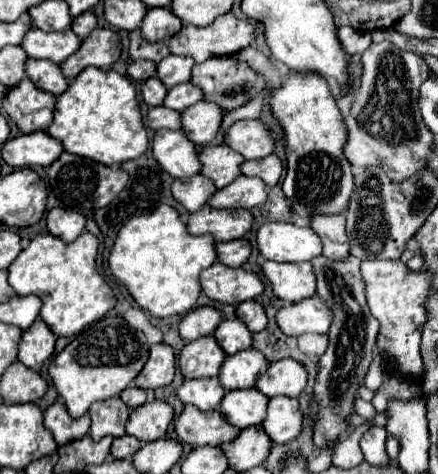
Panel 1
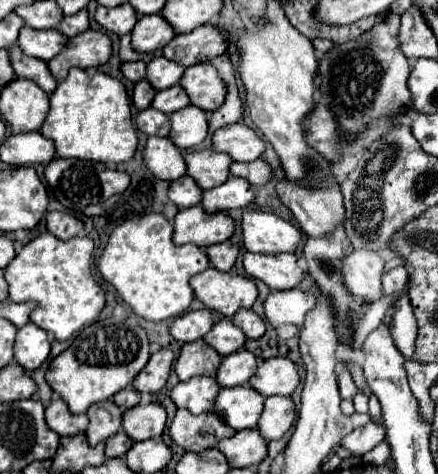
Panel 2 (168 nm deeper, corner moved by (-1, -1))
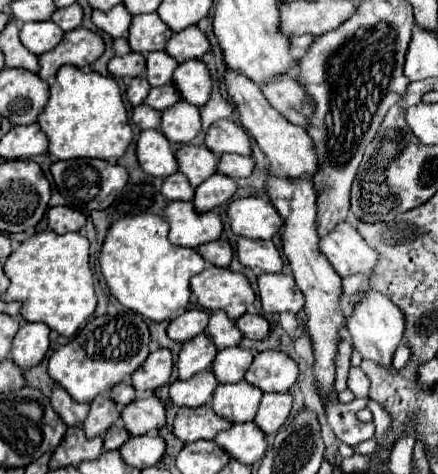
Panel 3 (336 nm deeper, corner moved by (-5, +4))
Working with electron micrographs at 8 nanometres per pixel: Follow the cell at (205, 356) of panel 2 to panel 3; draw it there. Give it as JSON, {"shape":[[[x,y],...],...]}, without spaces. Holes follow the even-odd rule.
{"shape":[[[198,334],[196,338],[184,342],[178,354],[178,364],[176,364],[180,378],[188,380],[196,372],[210,370],[216,354],[218,354],[218,348],[212,344],[212,340],[206,334]]]}

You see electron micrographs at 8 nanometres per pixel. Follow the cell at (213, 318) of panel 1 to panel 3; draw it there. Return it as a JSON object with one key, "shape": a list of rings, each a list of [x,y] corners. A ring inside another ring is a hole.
{"shape":[[[192,308],[192,310],[182,312],[180,316],[176,316],[170,322],[168,336],[176,342],[186,342],[186,340],[192,340],[194,336],[202,334],[206,324],[208,324],[208,312]]]}

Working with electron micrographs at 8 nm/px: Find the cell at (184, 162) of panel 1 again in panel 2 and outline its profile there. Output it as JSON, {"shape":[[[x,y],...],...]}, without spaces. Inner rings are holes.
{"shape":[[[148,137],[144,165],[162,181],[176,181],[186,175],[186,163],[178,147],[168,137]]]}

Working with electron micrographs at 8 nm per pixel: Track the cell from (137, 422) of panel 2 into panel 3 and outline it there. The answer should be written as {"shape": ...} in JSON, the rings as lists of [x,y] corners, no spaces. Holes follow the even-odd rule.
{"shape":[[[156,396],[138,398],[122,410],[122,420],[132,436],[140,436],[150,430],[160,430],[166,424],[166,410]]]}

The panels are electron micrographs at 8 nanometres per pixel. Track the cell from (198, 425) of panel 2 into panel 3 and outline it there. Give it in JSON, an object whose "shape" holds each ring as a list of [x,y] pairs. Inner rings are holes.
{"shape":[[[182,406],[174,418],[174,436],[186,444],[196,440],[214,440],[218,432],[230,426],[232,424],[220,418],[210,406],[200,408]]]}

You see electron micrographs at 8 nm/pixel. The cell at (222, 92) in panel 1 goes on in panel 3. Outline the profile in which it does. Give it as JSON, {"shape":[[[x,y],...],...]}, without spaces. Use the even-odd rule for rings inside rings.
{"shape":[[[186,60],[174,72],[174,86],[186,102],[202,108],[212,94],[212,76],[208,66],[202,60]]]}

